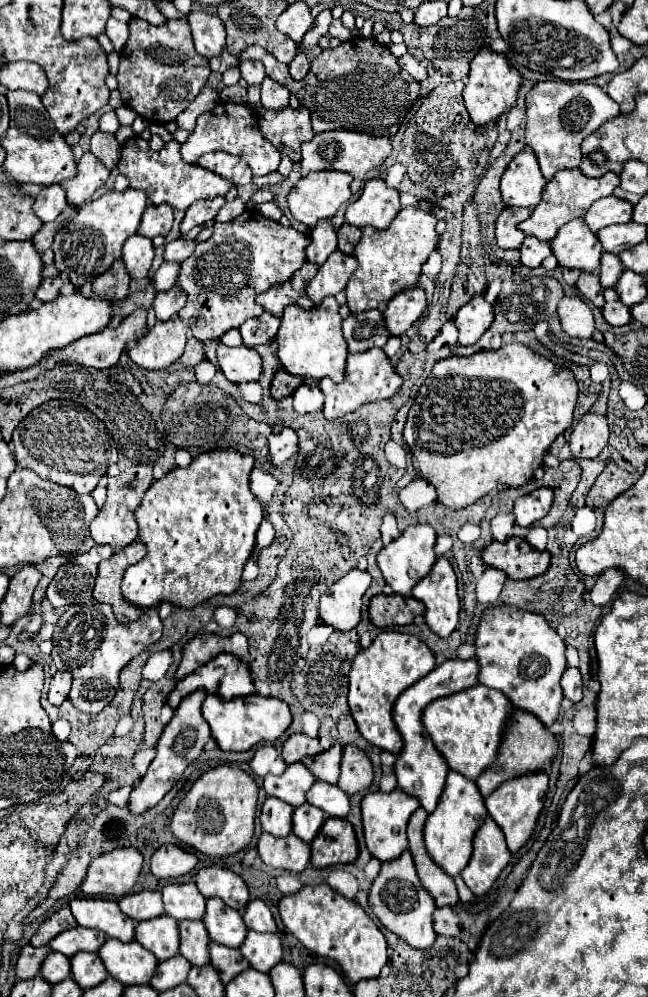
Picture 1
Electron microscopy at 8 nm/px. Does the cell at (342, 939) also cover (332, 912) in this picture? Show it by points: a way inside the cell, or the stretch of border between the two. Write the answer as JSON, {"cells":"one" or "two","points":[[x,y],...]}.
{"cells":"one","points":[[334,926]]}

